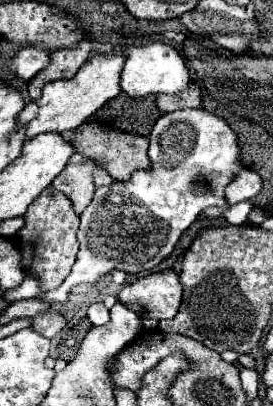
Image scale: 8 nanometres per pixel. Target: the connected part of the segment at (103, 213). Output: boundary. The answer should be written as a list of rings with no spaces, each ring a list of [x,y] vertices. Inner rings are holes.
[[[179,109],[157,119],[149,135],[151,169],[135,171],[129,181],[115,181],[113,187],[95,191],[93,201],[81,213],[81,227],[77,239],[81,243],[77,261],[61,287],[43,293],[41,299],[63,305],[71,287],[79,283],[95,283],[101,275],[121,269],[125,273],[141,273],[157,267],[183,235],[183,231],[207,207],[221,207],[223,217],[231,225],[247,221],[251,203],[229,205],[225,201],[225,187],[239,175],[245,165],[233,129],[211,111]],[[201,175],[213,175],[213,191],[209,195],[193,195],[191,183]]]

